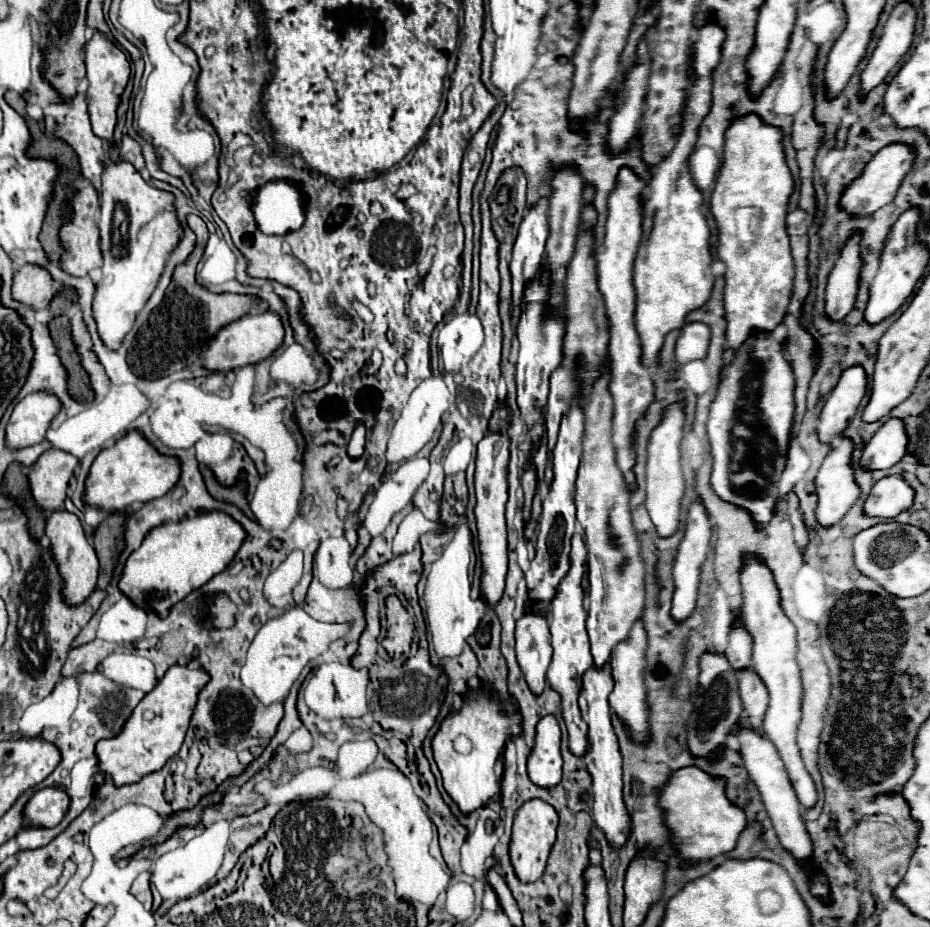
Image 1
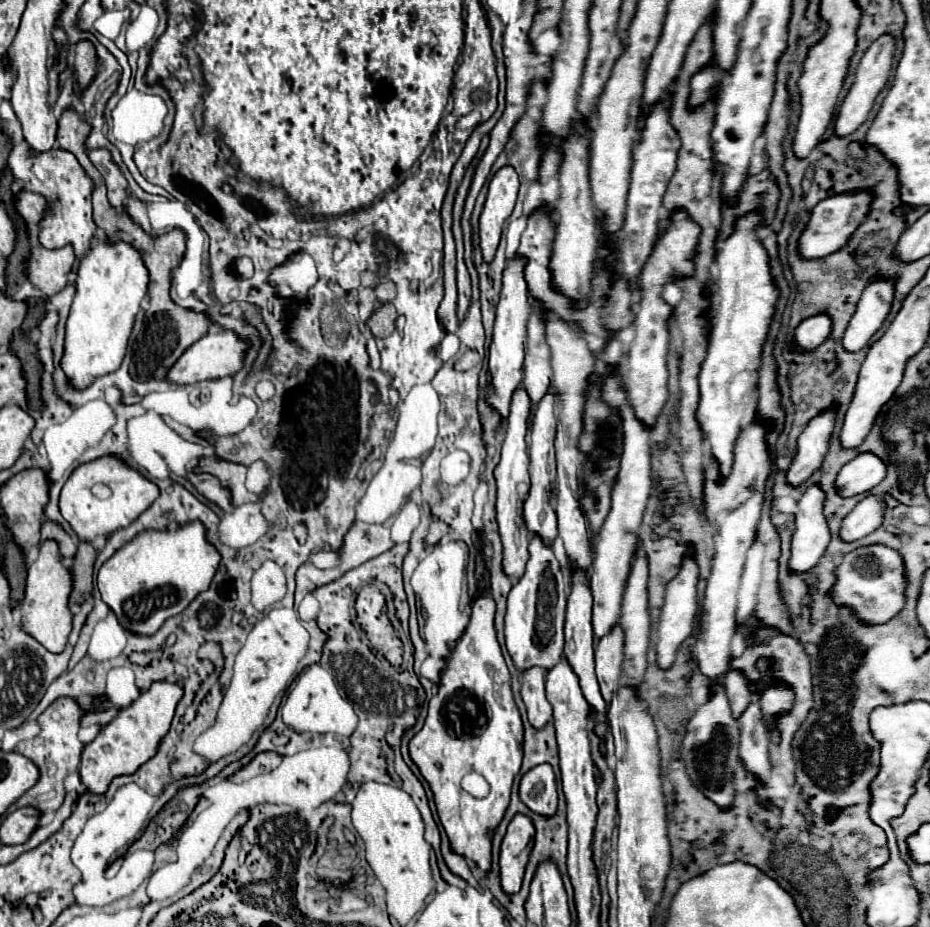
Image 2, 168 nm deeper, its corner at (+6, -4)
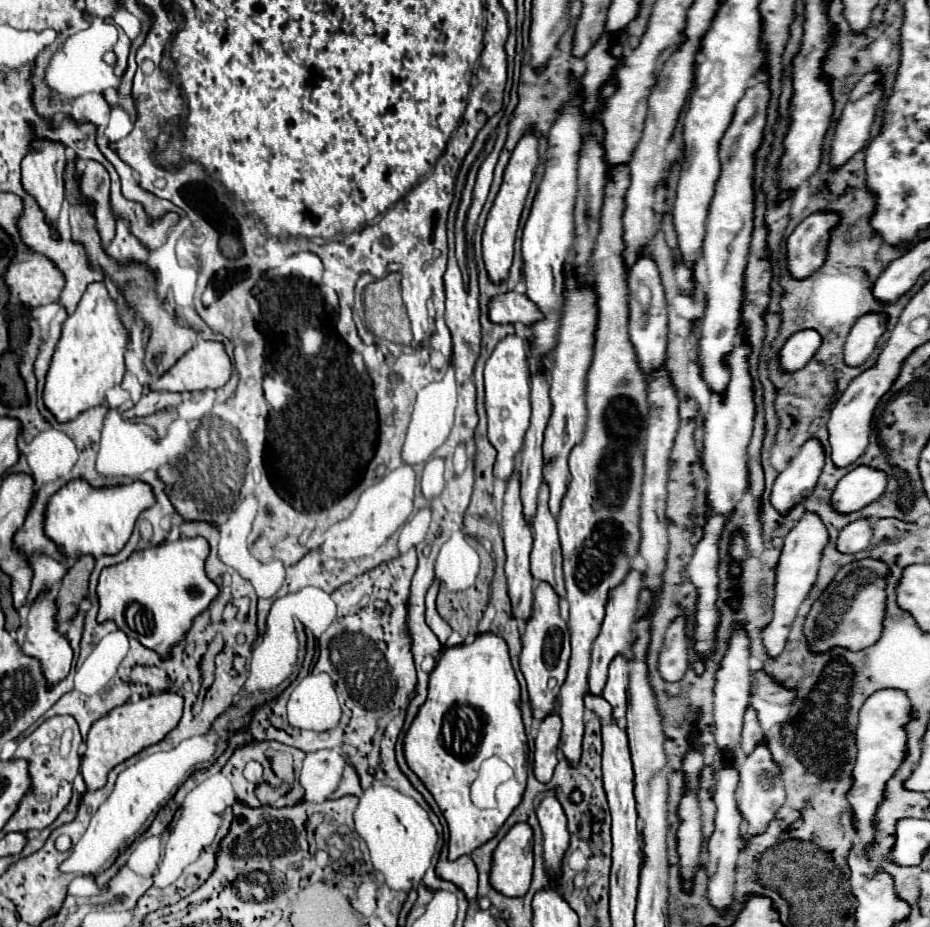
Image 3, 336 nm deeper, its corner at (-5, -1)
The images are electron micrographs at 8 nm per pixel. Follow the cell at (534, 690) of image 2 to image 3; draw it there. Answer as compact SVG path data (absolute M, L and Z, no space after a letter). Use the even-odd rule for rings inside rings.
M558 711L550 713L540 721L536 735L536 751L534 751L534 773L540 781L548 781L558 763L558 743L560 743L560 715Z

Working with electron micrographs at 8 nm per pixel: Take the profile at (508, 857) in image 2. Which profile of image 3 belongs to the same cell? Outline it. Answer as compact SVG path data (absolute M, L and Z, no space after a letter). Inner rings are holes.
M516 823L494 851L492 887L506 897L522 897L530 889L532 855L524 855L534 843L528 823Z

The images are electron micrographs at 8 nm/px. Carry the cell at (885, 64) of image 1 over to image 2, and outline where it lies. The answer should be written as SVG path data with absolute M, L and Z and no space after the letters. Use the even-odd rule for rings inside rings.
M883 34L879 36L871 46L869 50L865 52L865 56L861 58L859 66L857 66L857 72L855 72L855 80L853 80L853 86L851 90L847 92L841 108L839 108L839 114L835 118L835 136L849 136L851 132L855 132L869 116L871 108L873 108L873 102L877 98L877 94L883 90L883 86L887 84L887 78L889 78L889 70L891 70L891 64L893 64L893 50L895 50L895 42L889 34Z

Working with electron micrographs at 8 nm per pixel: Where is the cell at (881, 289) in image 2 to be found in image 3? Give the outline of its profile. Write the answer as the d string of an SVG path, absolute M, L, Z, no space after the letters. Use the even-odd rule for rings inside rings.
M866 313L852 327L846 345L844 345L844 361L846 365L862 365L870 353L876 349L878 339L886 331L888 315L886 313Z

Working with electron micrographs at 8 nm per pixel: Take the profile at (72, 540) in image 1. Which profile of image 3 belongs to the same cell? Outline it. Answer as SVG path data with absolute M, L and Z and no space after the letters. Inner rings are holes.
M42 591L38 595L38 599L30 607L26 627L20 627L18 633L16 633L16 641L20 643L24 653L40 659L40 663L44 665L44 675L48 677L50 683L56 683L56 681L60 681L60 679L64 679L68 675L70 665L72 665L72 655L74 655L72 647L70 647L70 641L58 629L60 625L56 621L56 615L58 615L56 599L48 599L48 593Z

